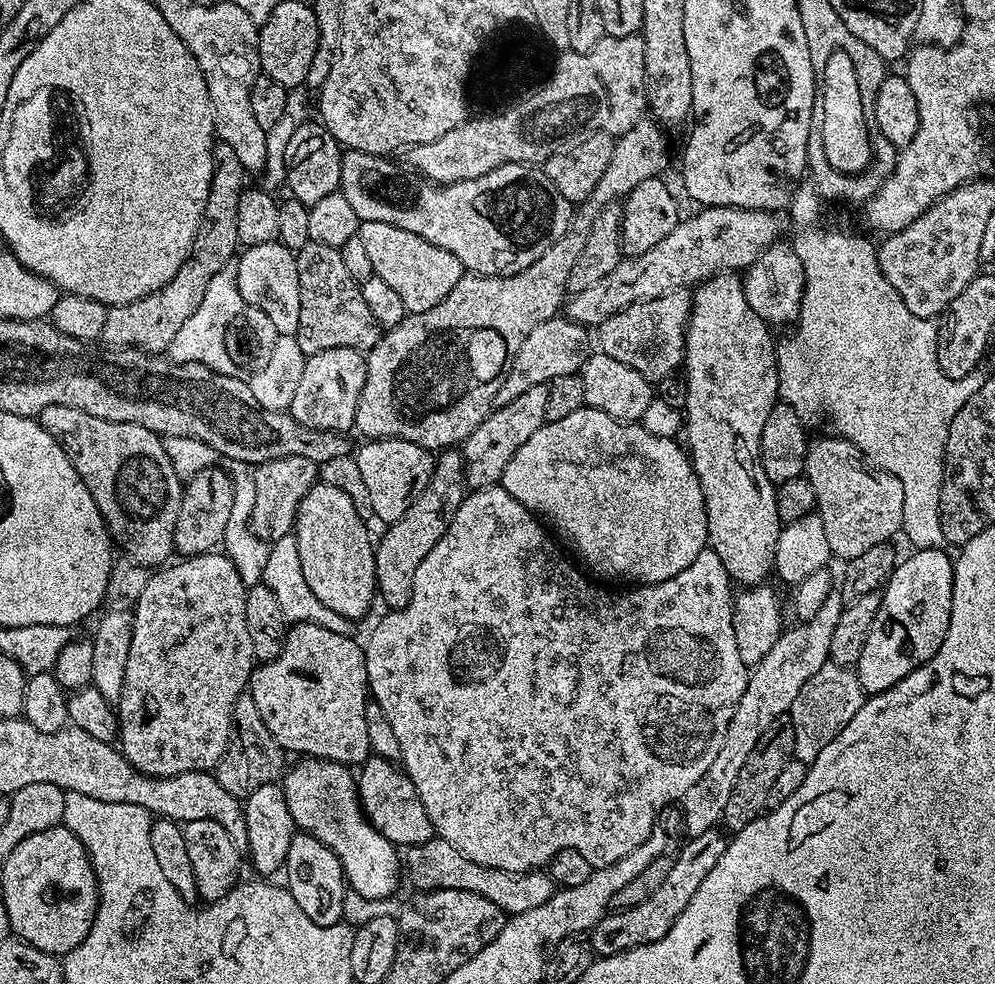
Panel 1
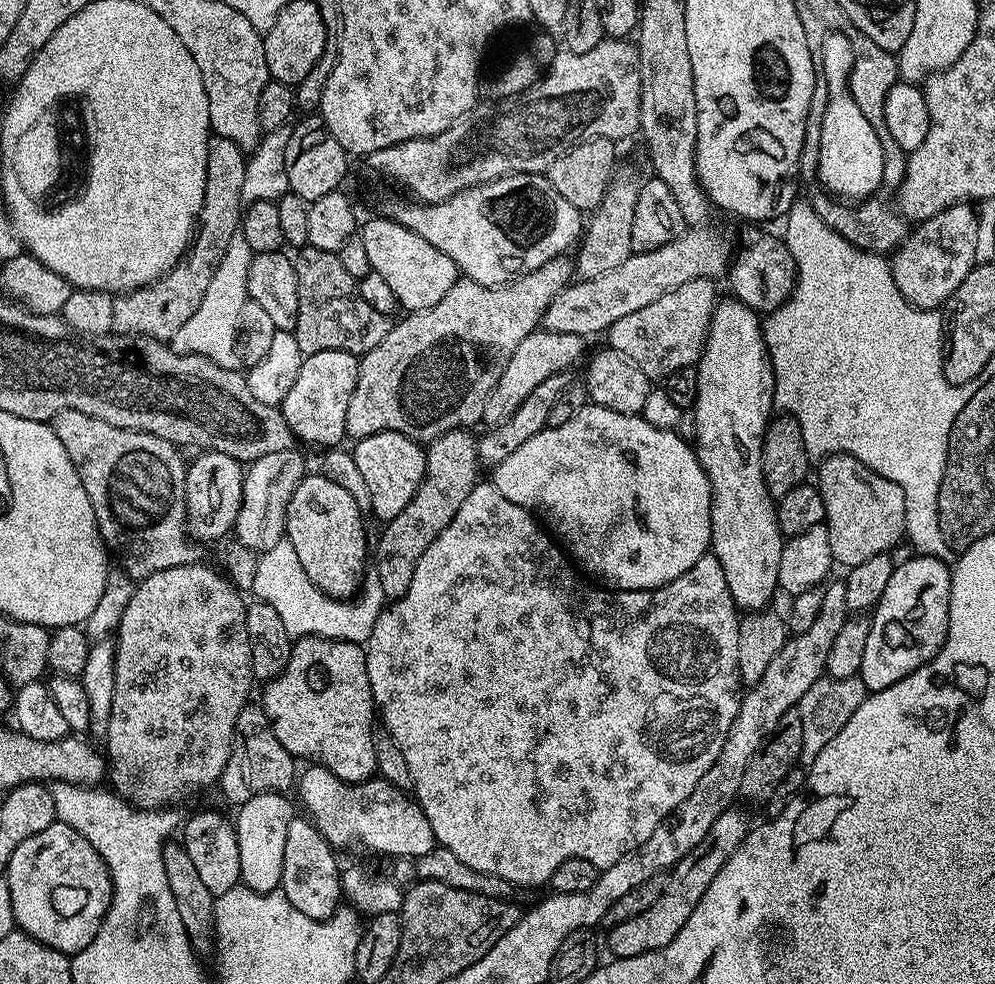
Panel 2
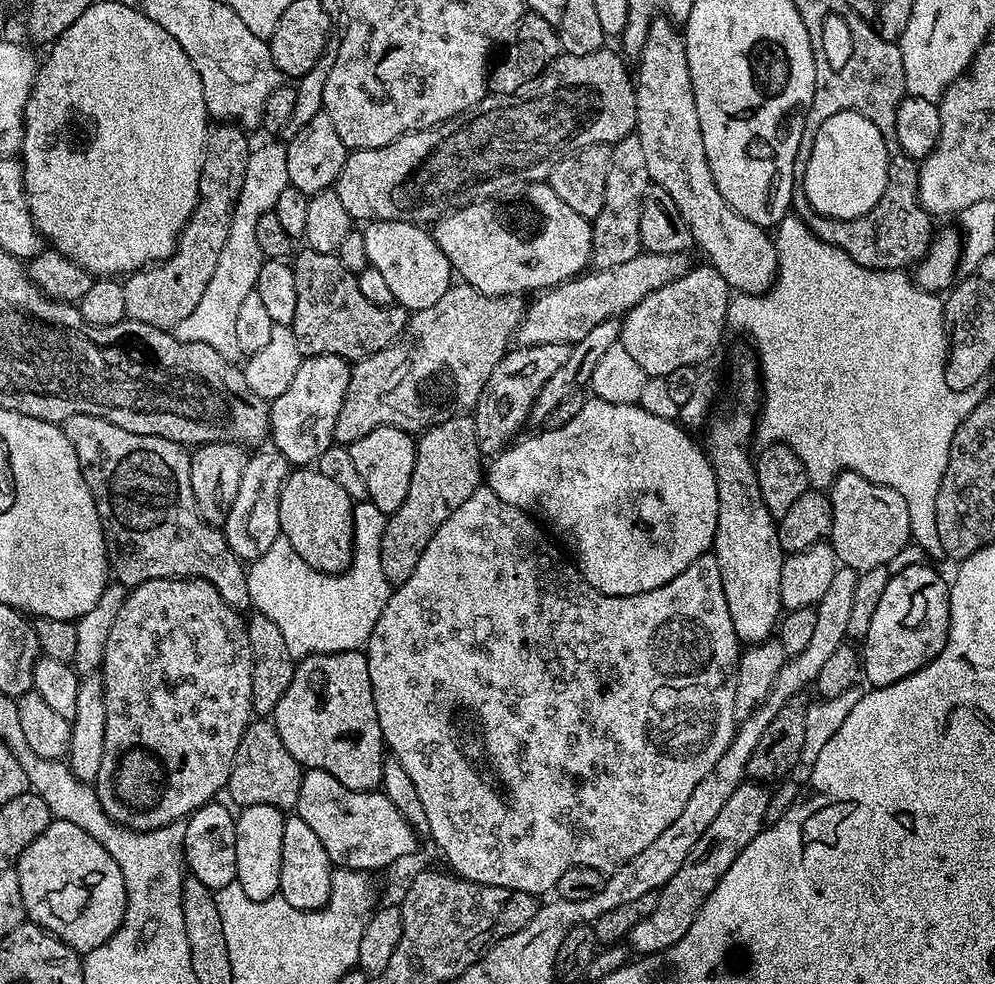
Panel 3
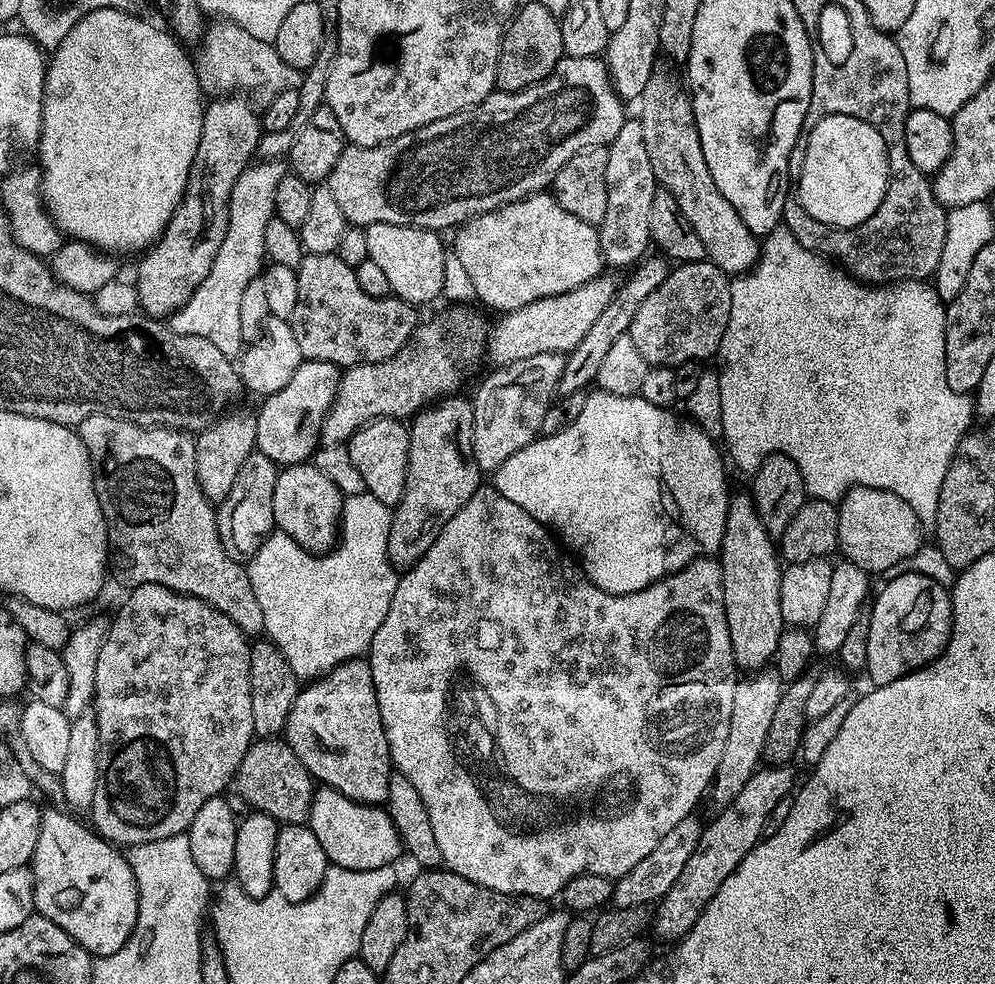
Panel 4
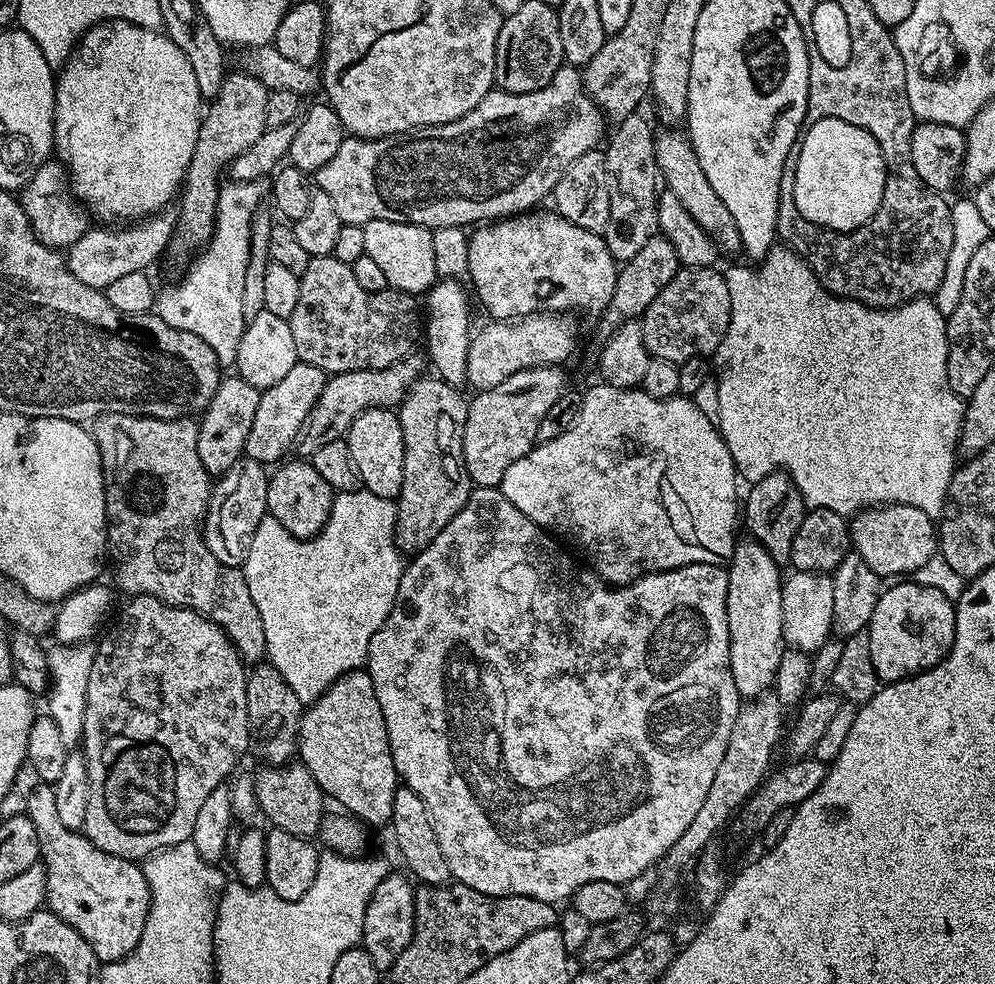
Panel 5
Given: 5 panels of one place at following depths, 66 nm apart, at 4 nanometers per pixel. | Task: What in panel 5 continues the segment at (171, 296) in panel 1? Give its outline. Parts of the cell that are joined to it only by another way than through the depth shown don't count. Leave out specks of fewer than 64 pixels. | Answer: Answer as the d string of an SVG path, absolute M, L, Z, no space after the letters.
M229 71L219 95L207 105L198 130L198 142L194 142L194 158L190 158L188 173L184 175L182 191L178 196L175 239L170 245L173 253L195 253L203 249L212 237L212 231L216 229L221 181L225 179L226 169L234 158L238 158L238 154L242 154L242 150L250 150L250 146L254 146L254 142L258 142L268 128L266 102L269 91L261 80L249 72Z

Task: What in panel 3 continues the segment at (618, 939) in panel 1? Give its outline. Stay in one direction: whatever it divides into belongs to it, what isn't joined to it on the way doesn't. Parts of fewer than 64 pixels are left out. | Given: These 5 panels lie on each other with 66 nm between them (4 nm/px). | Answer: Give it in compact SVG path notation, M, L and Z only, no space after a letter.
M745 782L736 787L730 798L726 798L726 806L722 806L718 818L706 826L706 834L694 842L694 850L686 854L686 862L678 866L678 874L664 884L654 914L642 918L642 922L630 930L626 944L633 953L663 954L680 941L686 930L690 930L694 918L698 918L698 910L702 910L702 902L710 898L710 890L714 890L722 874L730 870L730 862L734 862L734 858L738 858L738 854L742 854L742 850L746 850L746 846L750 846L750 842L754 842L756 835L766 827L766 806L771 797L771 791L763 783Z

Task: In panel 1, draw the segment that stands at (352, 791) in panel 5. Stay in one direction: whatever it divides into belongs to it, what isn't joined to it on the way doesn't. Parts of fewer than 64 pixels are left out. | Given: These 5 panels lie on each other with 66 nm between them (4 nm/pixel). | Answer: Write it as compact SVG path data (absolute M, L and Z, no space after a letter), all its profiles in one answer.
M300 622L295 626L287 629L284 638L284 650L279 659L271 664L263 665L262 670L253 671L250 681L250 694L254 698L254 702L258 706L258 714L262 714L262 722L266 722L266 730L270 730L270 734L274 734L274 738L279 742L280 747L285 750L291 748L301 748L304 754L323 754L327 759L336 761L337 764L343 766L363 765L364 761L370 755L368 749L368 704L370 708L370 689L368 687L368 675L366 674L366 658L361 641L351 640L348 636L343 636L343 631L337 630L331 632L322 627L321 624L313 624L311 622Z

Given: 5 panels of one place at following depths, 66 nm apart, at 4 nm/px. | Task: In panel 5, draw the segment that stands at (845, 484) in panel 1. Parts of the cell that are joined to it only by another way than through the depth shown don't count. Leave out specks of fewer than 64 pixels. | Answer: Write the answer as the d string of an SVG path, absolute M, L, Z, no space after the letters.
M881 504L865 508L851 517L850 531L855 555L860 556L874 574L882 578L907 577L918 570L918 566L930 562L930 558L938 552L938 528L933 517L922 514L922 510L914 506Z

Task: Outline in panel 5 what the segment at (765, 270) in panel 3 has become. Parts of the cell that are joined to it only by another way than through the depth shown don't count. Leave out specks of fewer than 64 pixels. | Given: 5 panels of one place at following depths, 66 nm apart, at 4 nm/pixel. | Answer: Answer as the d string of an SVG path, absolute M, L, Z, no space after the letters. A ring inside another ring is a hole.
M664 130L656 138L656 171L663 187L674 194L690 210L690 216L706 234L715 242L721 253L741 251L738 226L734 226L734 218L730 218L730 210L722 206L722 198L714 194L710 182L706 182L706 174L702 174L702 166L698 166L698 158L692 149L692 142L687 135L680 130ZM680 131L680 132L676 132Z

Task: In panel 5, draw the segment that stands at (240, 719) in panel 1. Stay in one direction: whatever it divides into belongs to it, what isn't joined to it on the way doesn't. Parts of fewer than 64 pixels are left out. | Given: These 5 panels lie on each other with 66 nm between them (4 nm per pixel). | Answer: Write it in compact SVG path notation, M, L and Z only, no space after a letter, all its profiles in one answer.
M289 762L279 766L264 766L259 769L260 773L255 773L256 797L258 798L258 806L262 816L265 816L267 822L273 828L281 828L286 830L286 834L294 834L305 838L312 838L317 835L322 826L326 815L326 797L324 791L318 786L318 782L314 782L314 774L310 774L310 770L306 770L306 766L299 762Z

